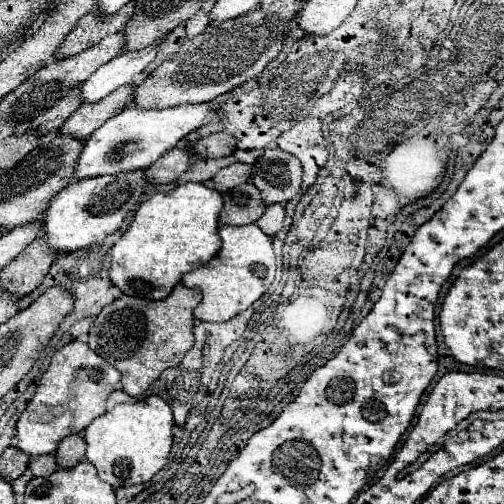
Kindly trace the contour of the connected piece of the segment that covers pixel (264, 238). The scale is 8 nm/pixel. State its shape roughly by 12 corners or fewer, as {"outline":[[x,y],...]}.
{"outline":[[221,226],[221,250],[187,272],[195,318],[225,322],[275,278],[271,238]]}

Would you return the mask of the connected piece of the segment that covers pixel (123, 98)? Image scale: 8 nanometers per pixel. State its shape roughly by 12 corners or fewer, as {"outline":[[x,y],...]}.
{"outline":[[133,84],[95,104],[81,104],[59,134],[85,140],[131,106]]}

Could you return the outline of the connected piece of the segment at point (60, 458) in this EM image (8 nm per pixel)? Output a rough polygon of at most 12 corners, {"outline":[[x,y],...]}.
{"outline":[[67,436],[55,450],[59,468],[73,468],[85,456],[85,440]]}

